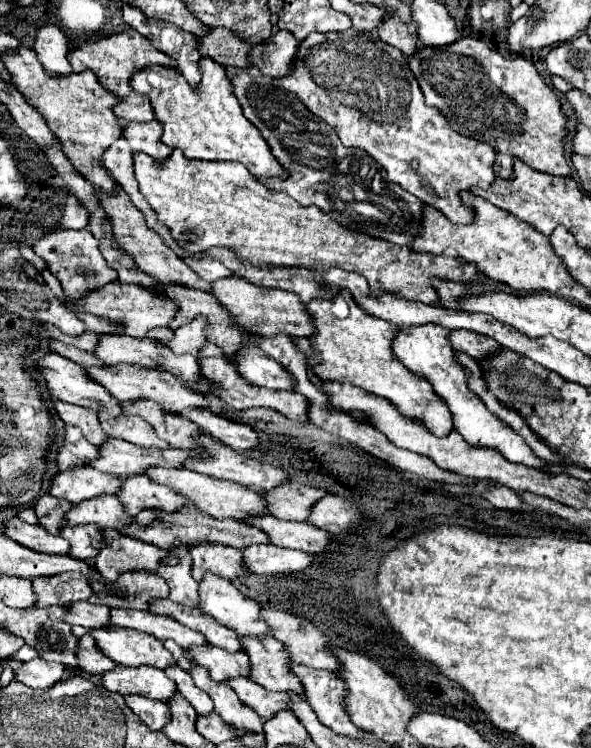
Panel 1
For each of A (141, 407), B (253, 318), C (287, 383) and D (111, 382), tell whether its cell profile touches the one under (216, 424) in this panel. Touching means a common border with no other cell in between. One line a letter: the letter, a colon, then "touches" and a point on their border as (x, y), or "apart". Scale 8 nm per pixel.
A: touches (193, 422)
B: apart
C: apart
D: touches (195, 408)

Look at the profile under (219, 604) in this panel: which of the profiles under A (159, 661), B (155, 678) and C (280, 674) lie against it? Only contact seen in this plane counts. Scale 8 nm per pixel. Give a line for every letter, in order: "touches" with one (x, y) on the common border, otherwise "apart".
A: apart
B: apart
C: touches (256, 637)

